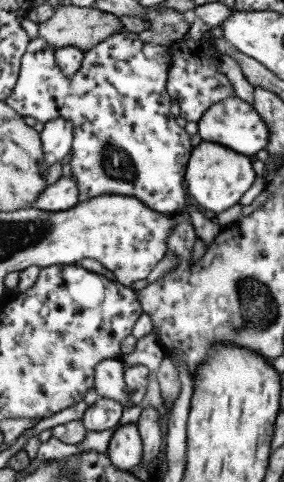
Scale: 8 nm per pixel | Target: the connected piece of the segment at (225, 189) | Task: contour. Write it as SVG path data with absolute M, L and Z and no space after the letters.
M202 141L190 153L185 170L186 188L202 208L219 214L240 202L240 198L254 184L257 171L258 166L253 163L251 157L234 152L222 144Z

